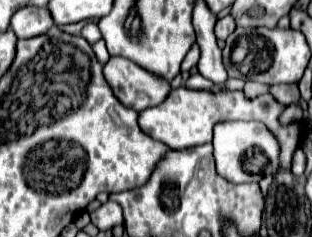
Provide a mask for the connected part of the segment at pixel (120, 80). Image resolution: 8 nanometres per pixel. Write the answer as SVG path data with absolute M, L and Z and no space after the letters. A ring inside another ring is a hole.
M111 58L103 66L103 74L115 96L137 112L161 104L171 92L169 82L159 80L159 74L151 74L127 58Z

